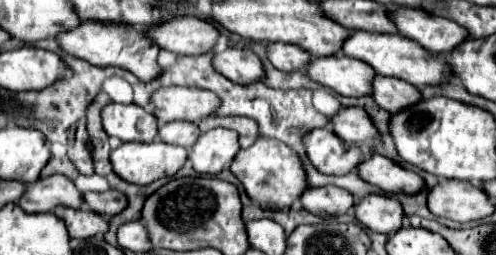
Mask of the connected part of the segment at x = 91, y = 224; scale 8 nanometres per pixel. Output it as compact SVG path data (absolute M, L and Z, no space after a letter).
M54 207L52 211L56 217L60 217L66 223L68 235L74 239L86 239L94 237L98 233L106 231L106 219L86 207L72 209L72 207Z

